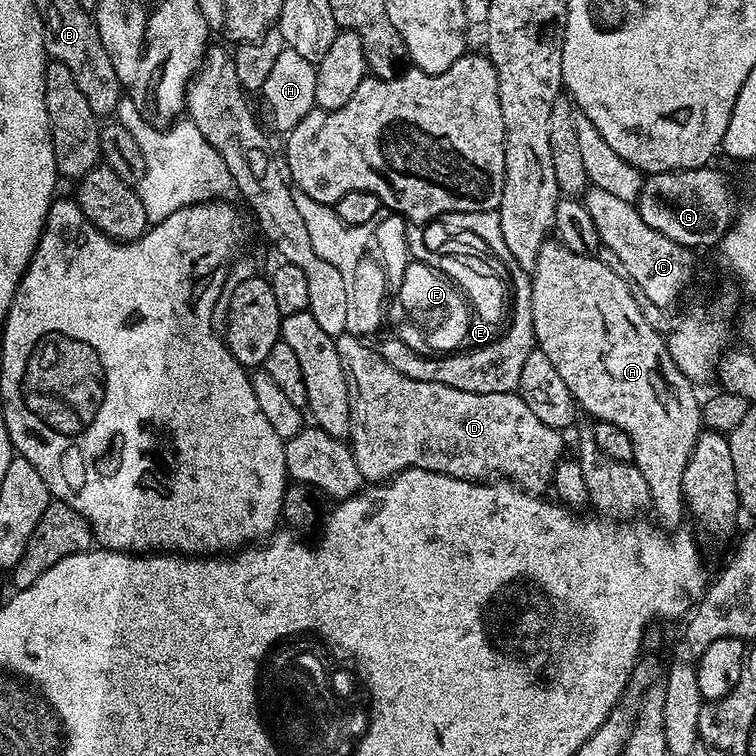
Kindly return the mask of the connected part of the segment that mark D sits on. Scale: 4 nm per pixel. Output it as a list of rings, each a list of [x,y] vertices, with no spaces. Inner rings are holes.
[[[341,334],[335,337],[338,358],[344,367],[344,373],[348,379],[348,393],[350,394],[350,418],[352,419],[352,434],[350,437],[350,447],[354,458],[358,462],[358,470],[368,482],[387,482],[399,472],[405,472],[408,468],[421,468],[437,472],[443,476],[453,476],[459,480],[470,480],[473,482],[488,482],[493,478],[507,478],[511,483],[521,487],[525,492],[533,494],[544,494],[549,491],[552,475],[556,469],[556,464],[565,455],[564,440],[561,429],[546,426],[546,422],[541,422],[532,413],[530,406],[522,402],[522,398],[516,392],[499,392],[498,394],[478,394],[470,390],[458,390],[454,386],[446,386],[442,382],[422,382],[418,378],[410,378],[390,366],[386,358],[382,358],[376,353],[375,347],[371,343],[365,342],[355,334]]]

